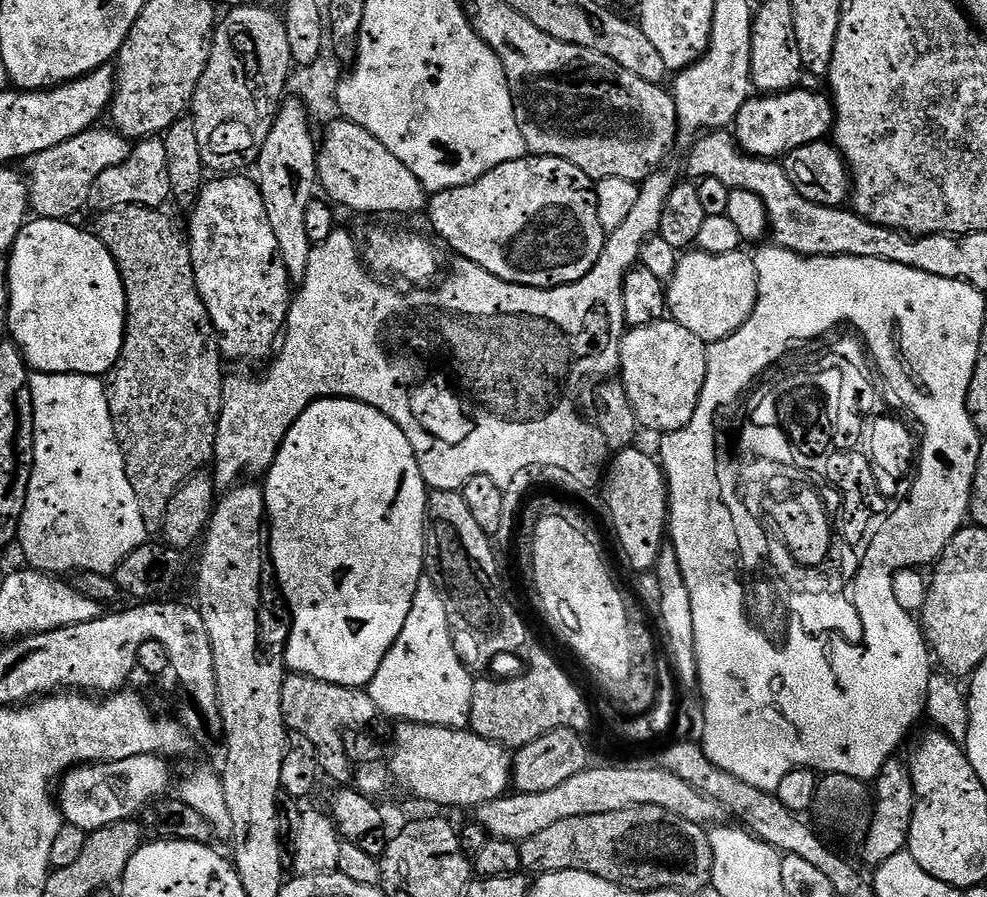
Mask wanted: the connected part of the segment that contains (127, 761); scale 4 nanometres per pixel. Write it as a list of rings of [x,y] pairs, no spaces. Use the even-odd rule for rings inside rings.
[[[159,754],[135,756],[110,760],[99,764],[86,764],[68,769],[58,784],[58,807],[65,821],[78,826],[83,832],[97,832],[119,820],[131,820],[143,813],[153,802],[161,799],[172,784],[172,772],[168,769],[169,761]]]

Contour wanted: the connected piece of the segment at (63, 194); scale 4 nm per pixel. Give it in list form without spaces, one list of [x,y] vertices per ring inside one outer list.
[[[93,126],[88,131],[54,146],[54,150],[28,157],[28,202],[37,217],[46,220],[68,220],[75,212],[85,211],[94,178],[98,178],[102,170],[110,170],[110,166],[118,166],[128,157],[129,141],[115,130],[100,127]]]

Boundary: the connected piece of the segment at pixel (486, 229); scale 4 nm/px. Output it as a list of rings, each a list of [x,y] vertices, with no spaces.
[[[529,154],[523,156],[521,160],[506,162],[494,170],[490,170],[485,176],[475,180],[473,184],[431,193],[426,205],[427,216],[429,222],[432,223],[433,230],[457,252],[455,255],[459,259],[474,262],[478,266],[482,266],[482,270],[486,270],[506,282],[517,284],[518,286],[530,286],[531,288],[557,288],[563,284],[578,282],[578,278],[586,278],[586,274],[590,274],[590,270],[598,262],[606,239],[602,222],[598,222],[598,198],[596,197],[594,181],[586,174],[582,174],[582,170],[578,170],[578,166],[574,166],[574,162],[566,162],[562,158],[554,158],[553,156],[534,156]]]

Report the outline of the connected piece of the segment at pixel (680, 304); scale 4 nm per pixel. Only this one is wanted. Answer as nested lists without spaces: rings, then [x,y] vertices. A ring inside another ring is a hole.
[[[688,250],[683,253],[676,261],[676,269],[672,275],[672,279],[667,281],[666,291],[668,293],[668,311],[667,315],[671,319],[678,322],[678,326],[686,326],[686,330],[690,330],[690,334],[698,334],[698,338],[702,338],[704,343],[709,345],[718,342],[722,338],[726,338],[730,334],[734,334],[734,330],[738,330],[750,318],[750,314],[756,305],[758,296],[758,276],[756,274],[756,261],[751,255],[747,256],[747,251],[741,250],[731,252],[730,254],[706,254],[699,250]]]

